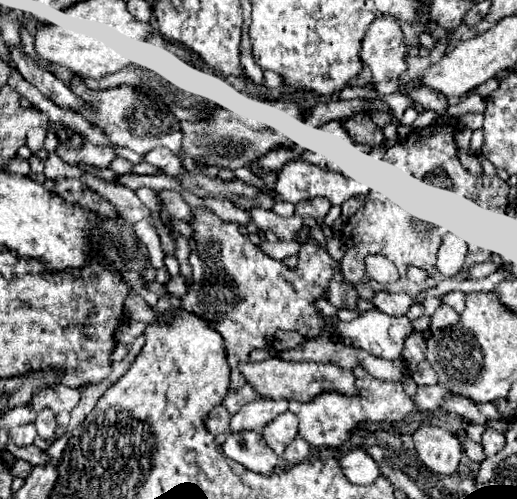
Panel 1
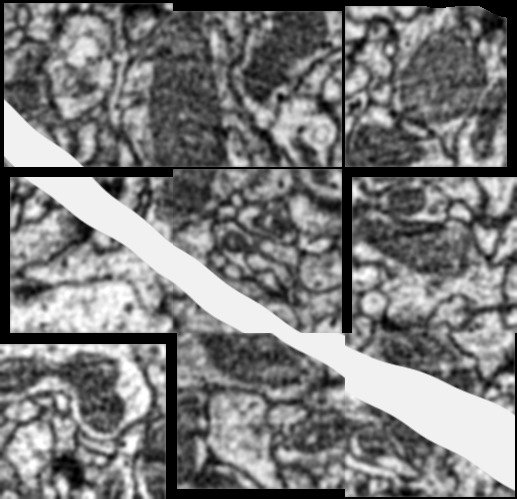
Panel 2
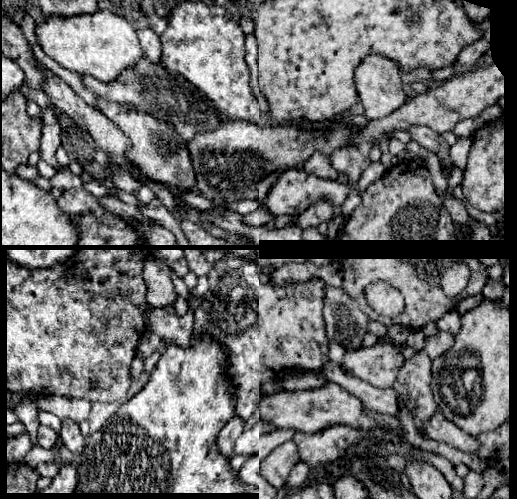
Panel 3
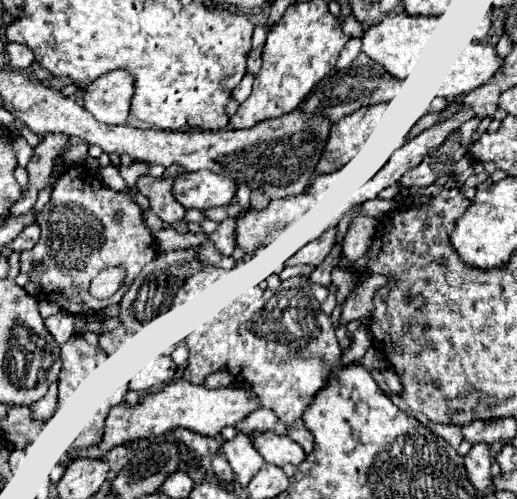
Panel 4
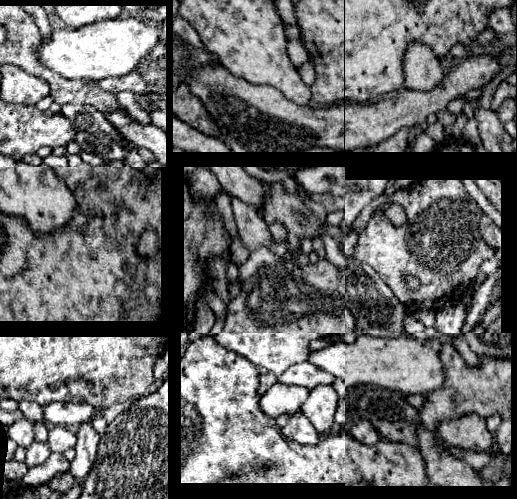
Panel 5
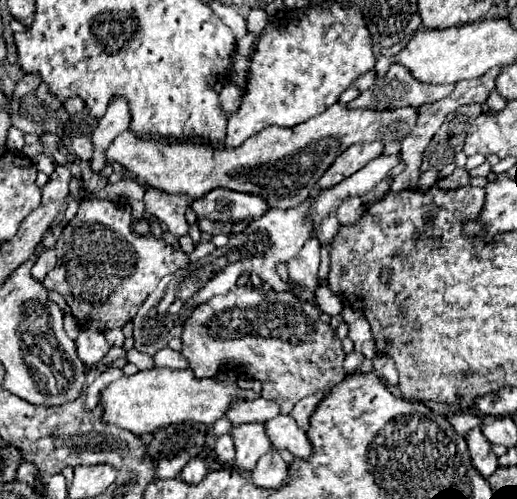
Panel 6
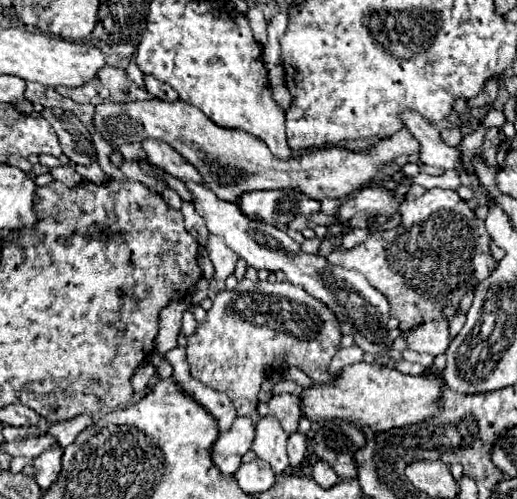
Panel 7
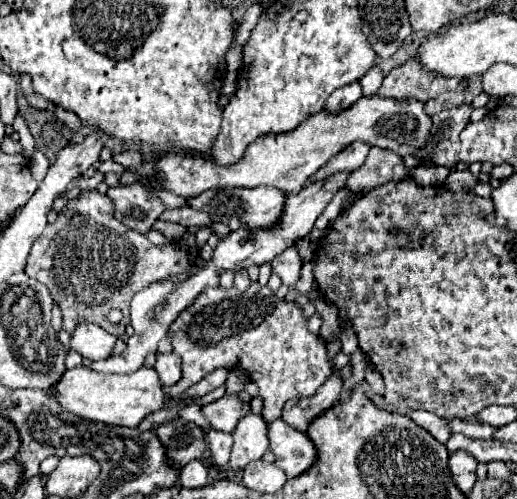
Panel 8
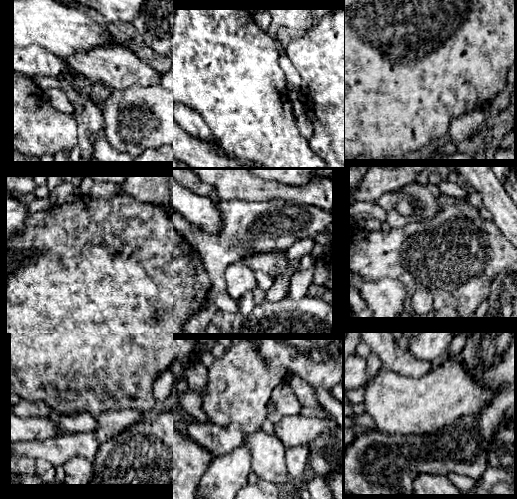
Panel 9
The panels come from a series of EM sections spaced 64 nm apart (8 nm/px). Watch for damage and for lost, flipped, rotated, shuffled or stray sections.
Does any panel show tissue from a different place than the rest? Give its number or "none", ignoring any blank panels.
2

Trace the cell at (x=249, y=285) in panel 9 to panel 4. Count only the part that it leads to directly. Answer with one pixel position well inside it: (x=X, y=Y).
(x=314, y=252)

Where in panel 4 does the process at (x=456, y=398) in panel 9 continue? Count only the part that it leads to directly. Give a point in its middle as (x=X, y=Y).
(x=182, y=405)

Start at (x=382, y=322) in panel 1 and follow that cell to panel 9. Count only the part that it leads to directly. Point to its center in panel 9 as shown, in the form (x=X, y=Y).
(x=352, y=375)

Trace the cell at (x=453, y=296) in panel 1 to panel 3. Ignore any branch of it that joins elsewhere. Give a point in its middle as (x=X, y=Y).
(x=450, y=322)

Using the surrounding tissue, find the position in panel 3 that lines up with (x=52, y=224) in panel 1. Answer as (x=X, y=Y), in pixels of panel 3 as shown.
(x=61, y=238)

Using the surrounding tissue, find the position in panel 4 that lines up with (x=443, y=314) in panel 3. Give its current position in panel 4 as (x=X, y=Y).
(x=52, y=299)

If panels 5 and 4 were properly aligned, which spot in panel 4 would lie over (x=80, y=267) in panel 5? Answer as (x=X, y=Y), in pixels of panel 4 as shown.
(x=460, y=296)

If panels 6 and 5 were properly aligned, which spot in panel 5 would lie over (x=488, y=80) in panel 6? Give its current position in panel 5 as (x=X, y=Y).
(x=57, y=82)

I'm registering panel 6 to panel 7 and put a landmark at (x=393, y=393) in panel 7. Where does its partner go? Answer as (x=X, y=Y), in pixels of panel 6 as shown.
(x=130, y=394)

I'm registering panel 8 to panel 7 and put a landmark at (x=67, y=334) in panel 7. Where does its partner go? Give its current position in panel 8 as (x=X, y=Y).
(x=445, y=329)

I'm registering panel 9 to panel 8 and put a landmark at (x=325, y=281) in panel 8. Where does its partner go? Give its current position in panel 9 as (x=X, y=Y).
(x=192, y=294)

